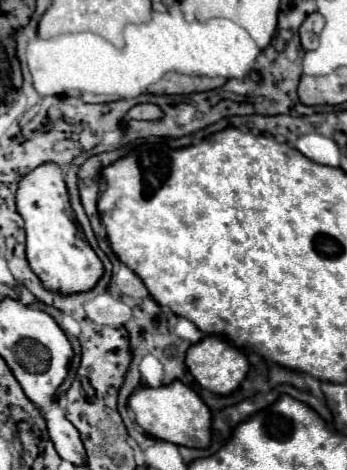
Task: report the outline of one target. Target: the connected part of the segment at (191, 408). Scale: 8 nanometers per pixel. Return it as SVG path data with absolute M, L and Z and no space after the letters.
M173 380L171 384L163 384L159 388L151 386L139 386L133 390L133 394L127 400L127 406L135 414L135 422L151 436L173 442L177 446L189 446L189 448L207 448L211 442L211 412L203 404L203 400L197 396L195 390L185 386L179 380Z

